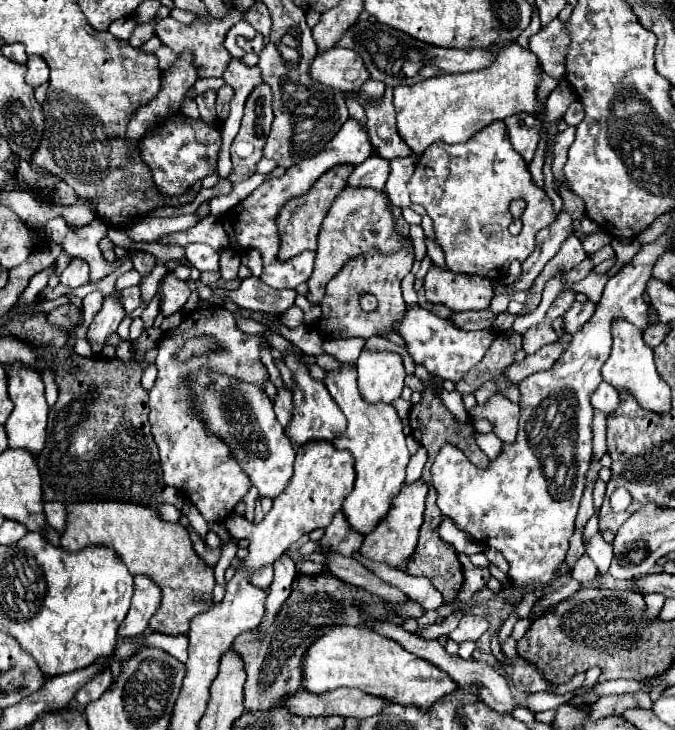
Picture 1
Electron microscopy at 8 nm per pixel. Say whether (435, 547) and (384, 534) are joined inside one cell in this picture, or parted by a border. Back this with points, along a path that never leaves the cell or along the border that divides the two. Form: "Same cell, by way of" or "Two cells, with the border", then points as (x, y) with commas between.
Two cells, with the border (404, 571), (411, 562), (411, 557), (416, 553), (418, 547), (419, 533), (425, 512), (425, 499), (429, 490)

